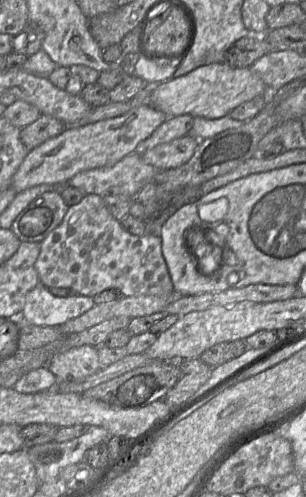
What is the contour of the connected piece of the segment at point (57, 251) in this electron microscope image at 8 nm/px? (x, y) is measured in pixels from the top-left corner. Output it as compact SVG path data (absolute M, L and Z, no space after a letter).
M86 194L79 203L68 207L62 222L40 242L35 268L45 287L67 288L84 296L93 297L107 289L117 289L127 297L174 294L159 235L130 234L97 194Z

